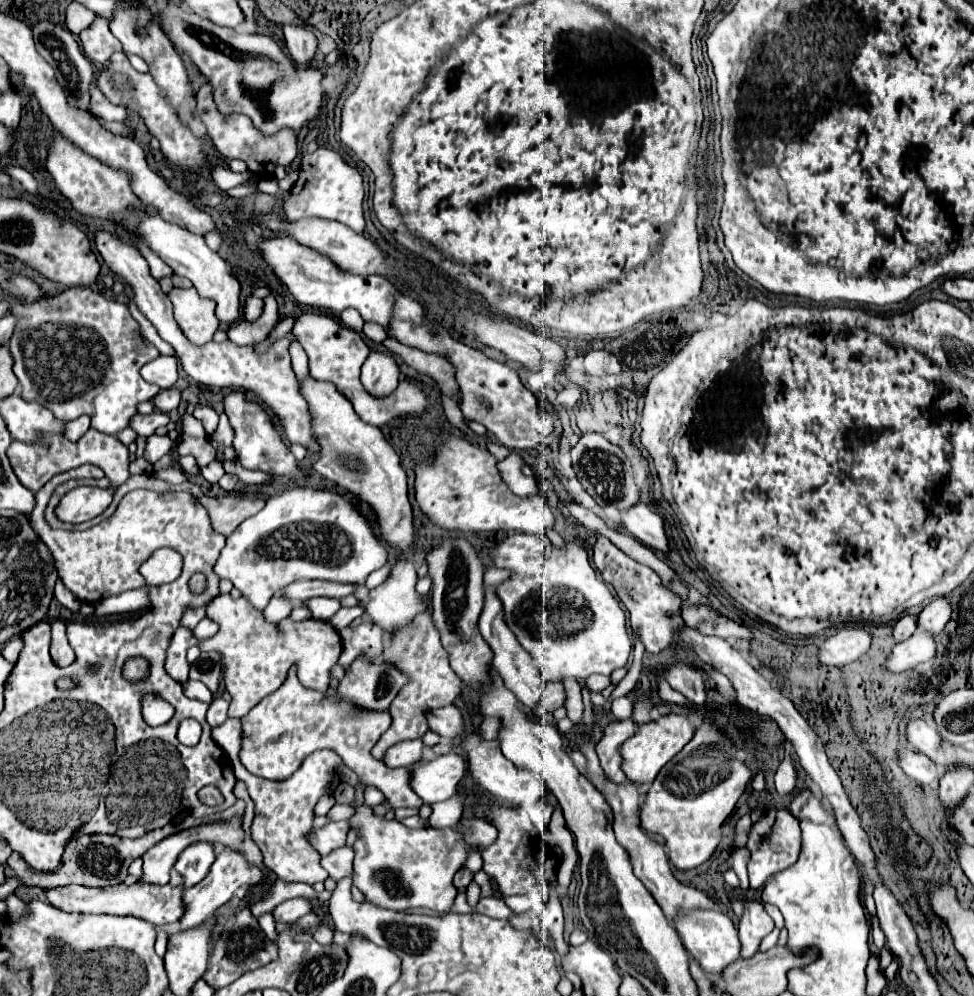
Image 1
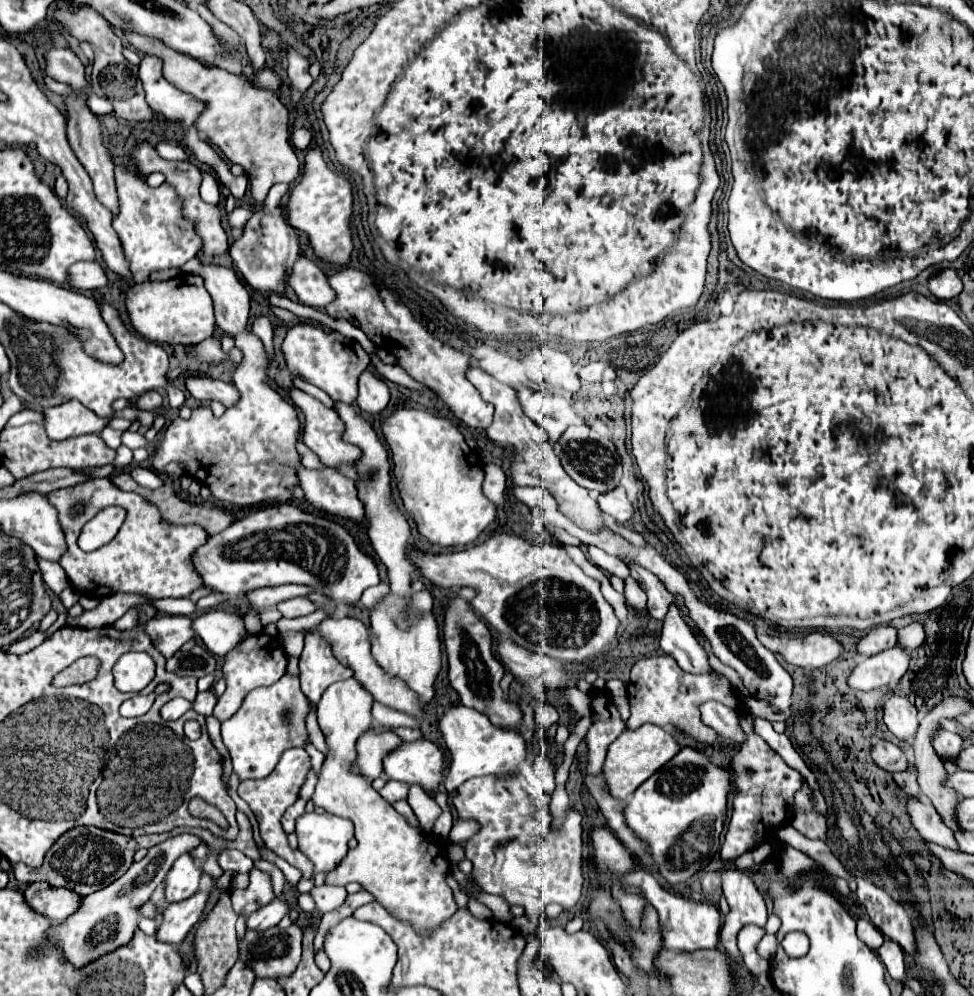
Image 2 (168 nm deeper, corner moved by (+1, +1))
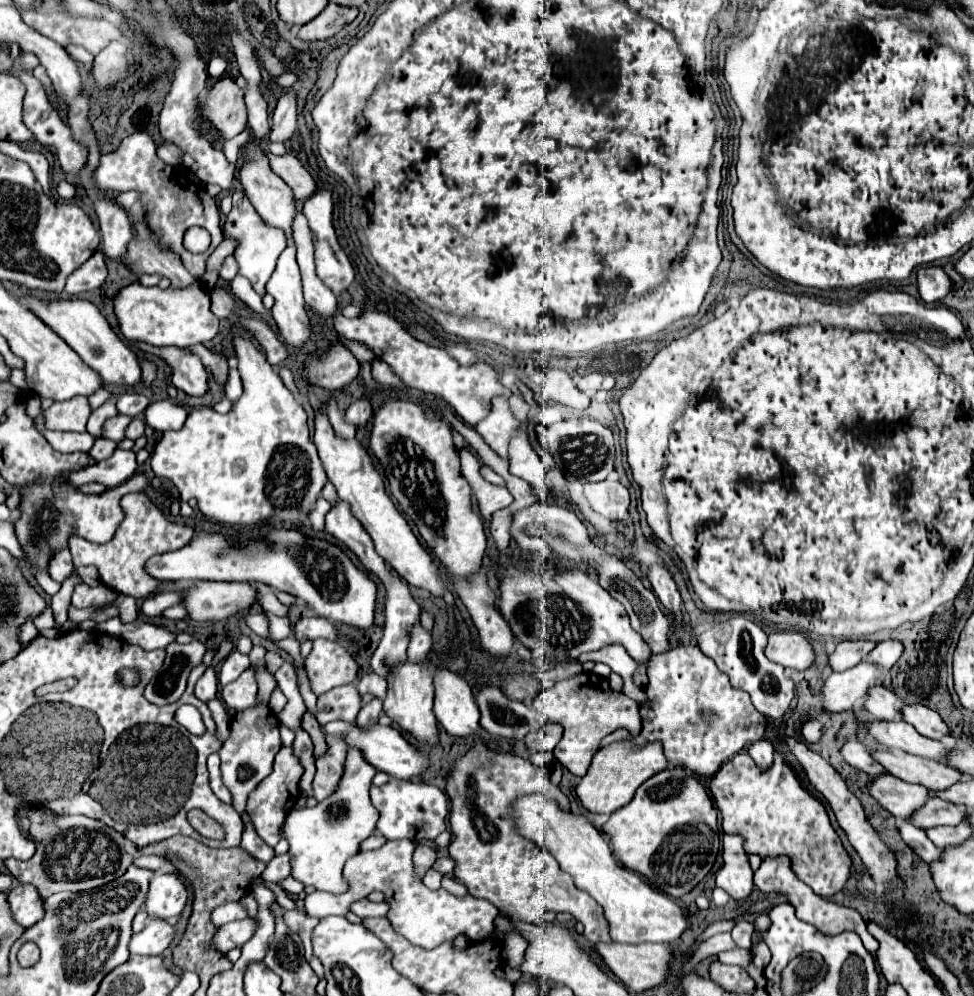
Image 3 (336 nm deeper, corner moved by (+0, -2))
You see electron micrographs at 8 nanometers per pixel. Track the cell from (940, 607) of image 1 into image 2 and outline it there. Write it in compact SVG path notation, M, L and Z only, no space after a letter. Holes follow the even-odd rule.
M910 623L910 625L902 627L902 629L898 629L898 643L896 643L896 647L904 649L906 653L914 651L922 643L924 643L924 627L922 627L922 623Z

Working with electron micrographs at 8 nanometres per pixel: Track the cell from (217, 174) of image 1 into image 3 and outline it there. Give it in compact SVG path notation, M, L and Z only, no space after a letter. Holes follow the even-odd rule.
M235 190L235 198L233 198L233 210L225 220L225 236L237 238L239 246L235 250L235 258L239 264L239 274L245 276L251 286L255 288L257 294L265 296L265 282L271 278L273 270L275 270L275 262L279 258L279 254L285 248L285 234L279 228L269 228L261 222L259 214L255 212L253 204L249 202L249 198L245 196L243 190Z

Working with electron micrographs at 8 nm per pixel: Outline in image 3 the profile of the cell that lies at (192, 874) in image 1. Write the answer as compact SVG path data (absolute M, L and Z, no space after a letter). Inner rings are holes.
M157 874L149 884L145 908L149 914L169 920L177 918L189 898L189 890L179 874Z

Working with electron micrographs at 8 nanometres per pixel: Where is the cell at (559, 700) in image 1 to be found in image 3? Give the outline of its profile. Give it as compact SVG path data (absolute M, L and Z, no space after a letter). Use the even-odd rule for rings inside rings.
M547 722L541 730L531 732L524 738L524 743L531 752L553 752L553 748L557 746L557 742L561 740L563 728L559 724Z

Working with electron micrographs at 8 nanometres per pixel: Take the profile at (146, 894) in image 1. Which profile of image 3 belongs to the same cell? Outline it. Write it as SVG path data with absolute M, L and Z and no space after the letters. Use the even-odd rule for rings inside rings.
M17 884L9 892L9 904L11 904L15 922L19 922L25 928L39 922L39 918L43 918L45 914L45 900L39 898L39 892L35 890L35 886Z

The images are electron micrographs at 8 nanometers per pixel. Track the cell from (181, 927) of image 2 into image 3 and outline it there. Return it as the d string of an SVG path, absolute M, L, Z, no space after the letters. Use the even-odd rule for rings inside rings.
M157 918L157 920L149 922L143 932L139 932L131 938L129 950L131 950L131 954L159 956L171 944L173 938L175 938L175 924L161 922Z

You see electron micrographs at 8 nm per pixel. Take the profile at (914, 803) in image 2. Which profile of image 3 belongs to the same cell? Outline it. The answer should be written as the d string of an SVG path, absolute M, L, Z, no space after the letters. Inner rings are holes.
M883 774L877 780L873 780L869 790L871 790L871 796L885 810L889 810L895 818L905 822L911 822L913 810L919 810L919 806L923 806L923 802L927 802L929 798L927 788L919 784L903 782L891 774Z

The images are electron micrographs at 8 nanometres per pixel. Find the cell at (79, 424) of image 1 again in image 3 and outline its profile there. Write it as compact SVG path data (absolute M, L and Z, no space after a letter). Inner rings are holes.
M75 396L65 402L55 402L47 410L47 428L63 432L85 432L91 406L85 396Z

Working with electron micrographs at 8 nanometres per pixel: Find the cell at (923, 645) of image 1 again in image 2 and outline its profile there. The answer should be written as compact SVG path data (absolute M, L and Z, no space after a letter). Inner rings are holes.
M886 649L878 655L862 659L848 675L848 685L854 691L872 691L886 685L896 685L908 671L910 657L898 649Z

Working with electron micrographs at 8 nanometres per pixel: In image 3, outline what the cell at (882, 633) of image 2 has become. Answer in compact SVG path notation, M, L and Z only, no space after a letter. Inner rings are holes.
M843 640L837 644L835 652L829 656L829 664L835 672L843 672L851 666L857 666L859 660L865 660L875 646L877 642L873 640Z

